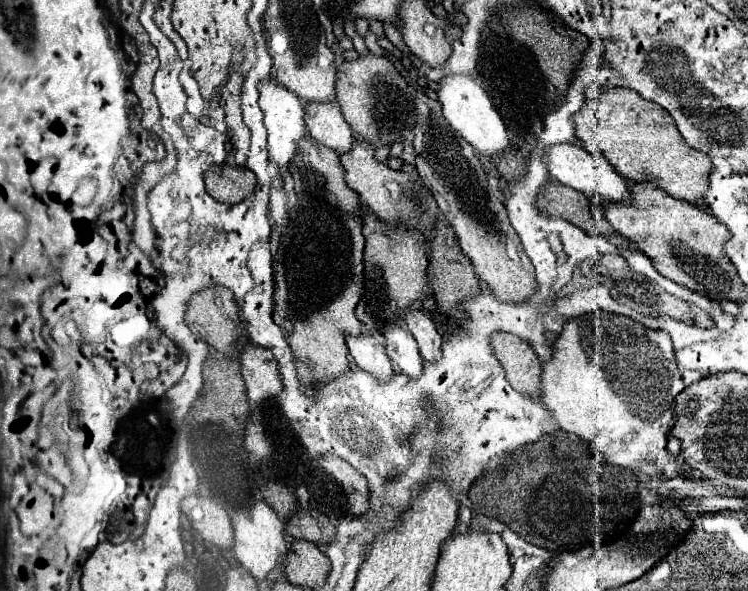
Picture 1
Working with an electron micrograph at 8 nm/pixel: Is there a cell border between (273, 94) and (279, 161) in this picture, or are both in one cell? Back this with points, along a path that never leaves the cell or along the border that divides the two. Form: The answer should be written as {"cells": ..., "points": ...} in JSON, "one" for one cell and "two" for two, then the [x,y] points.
{"cells":"one","points":[[289,127]]}

